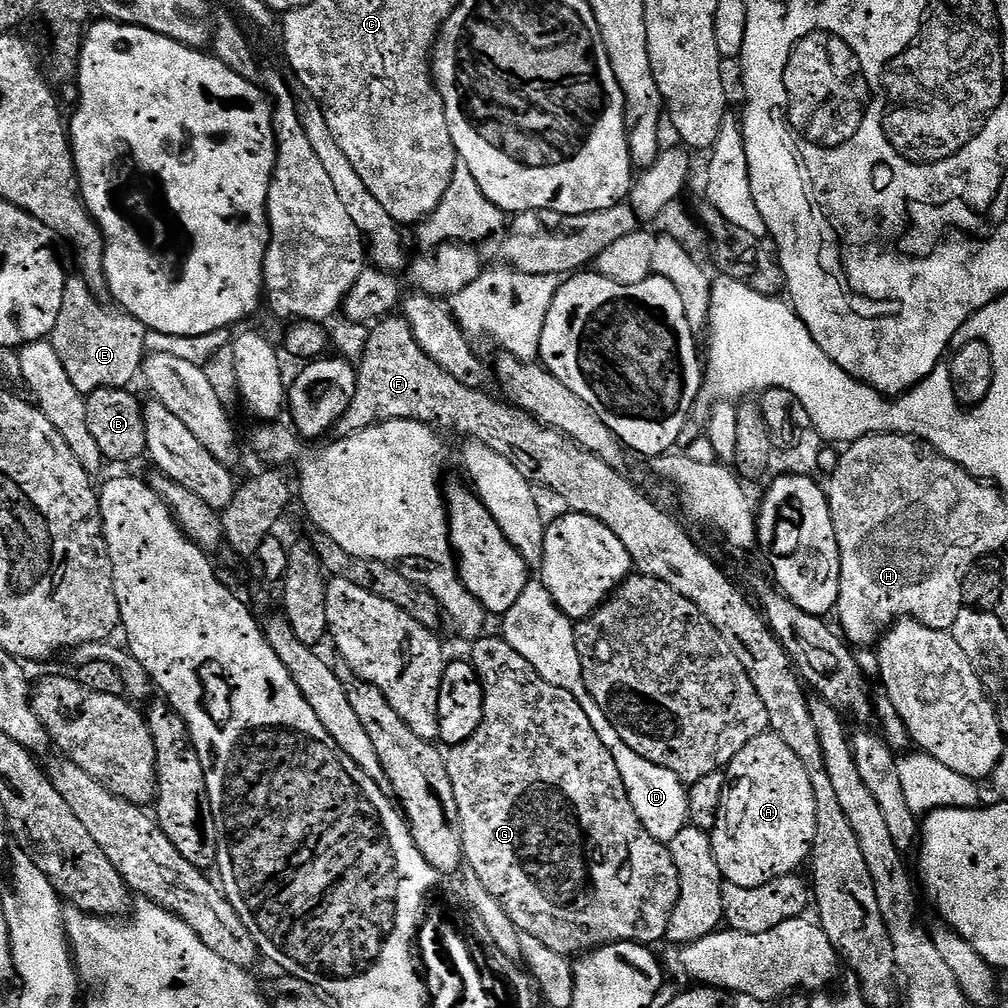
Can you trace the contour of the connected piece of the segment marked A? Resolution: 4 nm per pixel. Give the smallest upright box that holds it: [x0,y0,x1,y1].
[710,730,816,886]

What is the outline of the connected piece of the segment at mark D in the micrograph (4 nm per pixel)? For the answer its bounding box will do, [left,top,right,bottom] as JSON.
[604,734,690,842]

